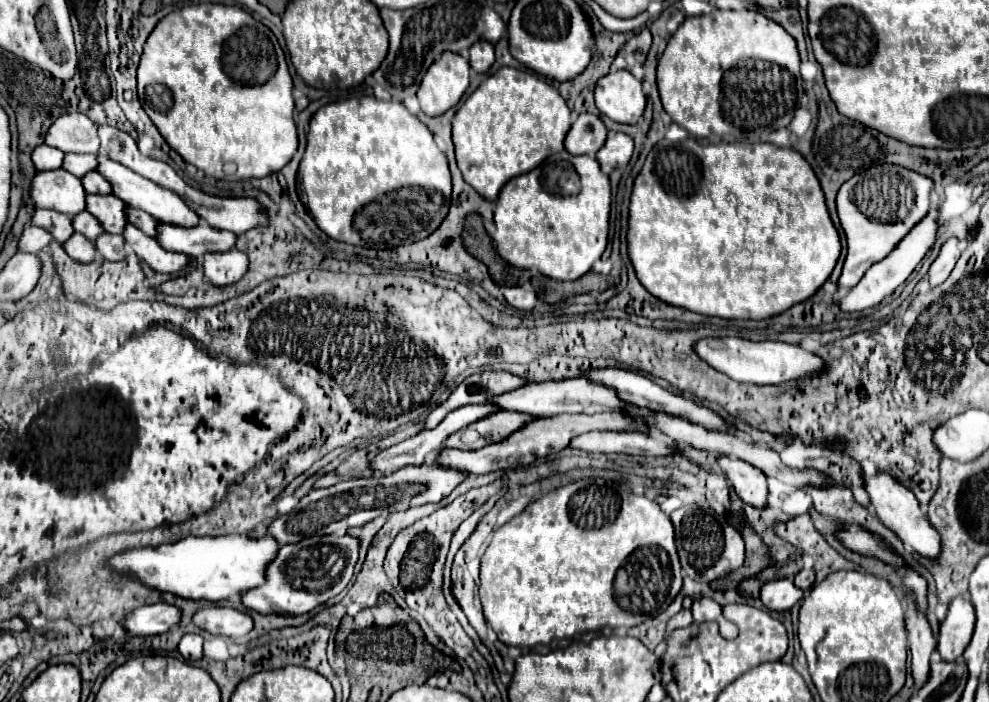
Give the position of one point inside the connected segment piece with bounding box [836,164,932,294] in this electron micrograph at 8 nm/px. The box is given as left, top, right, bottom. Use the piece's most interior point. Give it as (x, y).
(877, 209)

